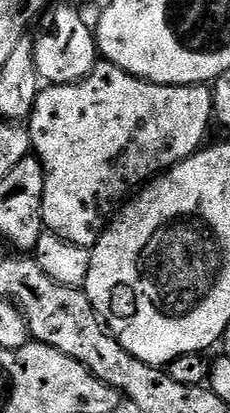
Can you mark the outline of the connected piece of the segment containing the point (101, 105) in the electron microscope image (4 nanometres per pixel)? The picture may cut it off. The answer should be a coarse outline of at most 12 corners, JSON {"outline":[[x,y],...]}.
{"outline":[[98,61],[28,120],[49,234],[92,249],[207,142],[206,85]]}

